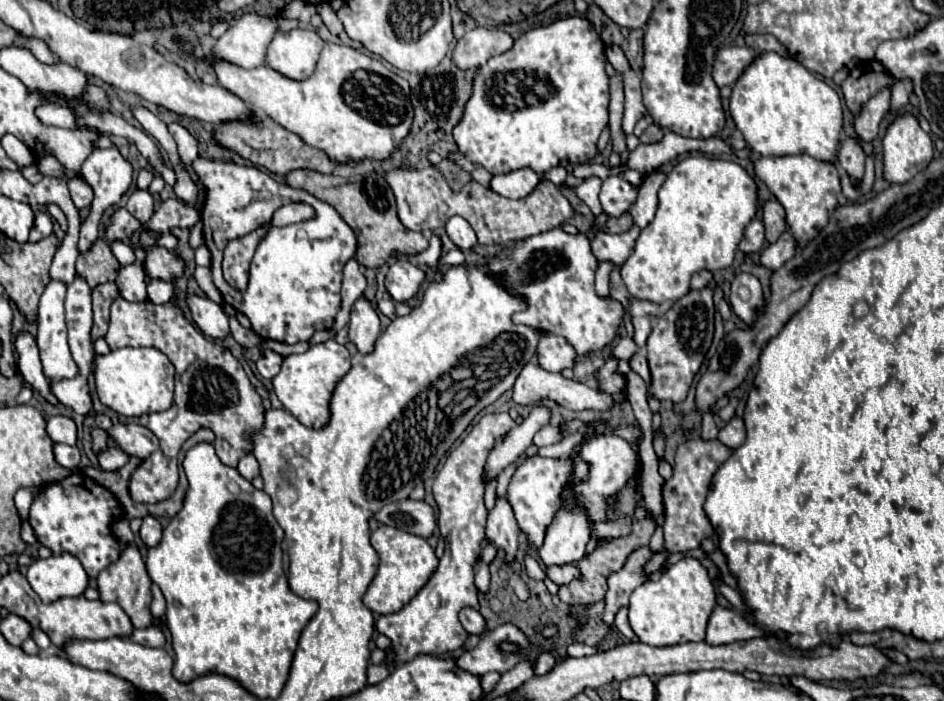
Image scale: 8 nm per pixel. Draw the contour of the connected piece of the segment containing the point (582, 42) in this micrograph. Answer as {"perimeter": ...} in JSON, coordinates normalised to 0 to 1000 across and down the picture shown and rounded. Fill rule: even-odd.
{"perimeter":[[[600,26],[583,37],[568,40],[551,51],[542,71],[521,83],[506,100],[500,140],[494,148],[489,174],[481,183],[481,200],[487,217],[528,248],[553,237],[578,245],[593,228],[619,234],[631,223],[631,205],[644,180],[644,106],[640,100],[638,57],[623,26]]]}

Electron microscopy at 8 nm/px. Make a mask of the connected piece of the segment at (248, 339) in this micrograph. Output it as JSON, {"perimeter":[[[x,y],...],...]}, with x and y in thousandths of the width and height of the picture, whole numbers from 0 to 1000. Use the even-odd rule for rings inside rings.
{"perimeter":[[[237,434],[237,442],[239,442],[239,448],[244,451],[244,476],[248,479],[248,485],[256,494],[256,496],[267,496],[267,494],[273,494],[275,488],[278,488],[278,482],[273,479],[273,476],[269,476],[269,471],[261,471],[261,468],[256,468],[254,462],[252,462],[252,456],[250,456],[250,445],[248,445],[248,439],[244,439],[242,434]]]}

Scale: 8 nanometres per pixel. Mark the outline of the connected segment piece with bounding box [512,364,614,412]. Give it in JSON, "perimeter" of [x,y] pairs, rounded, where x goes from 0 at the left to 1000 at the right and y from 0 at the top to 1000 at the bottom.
{"perimeter":[[[557,519],[544,548],[544,565],[542,571],[547,576],[568,576],[572,568],[583,568],[589,576],[602,582],[602,585],[633,585],[633,588],[644,588],[650,582],[650,571],[646,568],[646,562],[642,562],[640,556],[633,553],[623,553],[610,542],[602,542],[595,534],[589,531],[581,531],[570,519]]]}

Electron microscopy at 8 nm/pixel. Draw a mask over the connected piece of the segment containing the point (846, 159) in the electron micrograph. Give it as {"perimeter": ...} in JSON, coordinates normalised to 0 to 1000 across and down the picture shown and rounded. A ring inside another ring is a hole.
{"perimeter":[[[896,197],[892,211],[890,211],[890,220],[888,220],[888,237],[892,243],[896,243],[898,254],[900,254],[900,262],[909,271],[911,262],[913,262],[913,251],[915,251],[915,217],[913,217],[913,208],[909,205],[907,197]]]}

